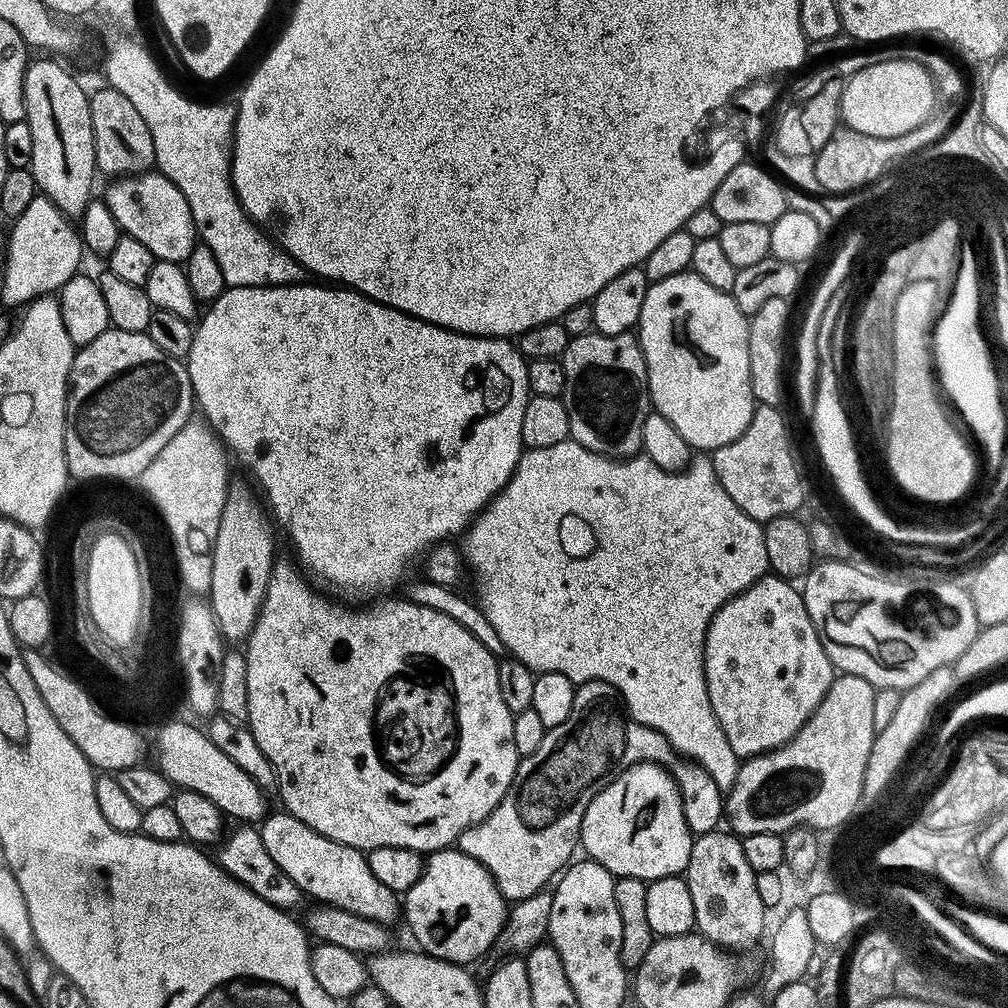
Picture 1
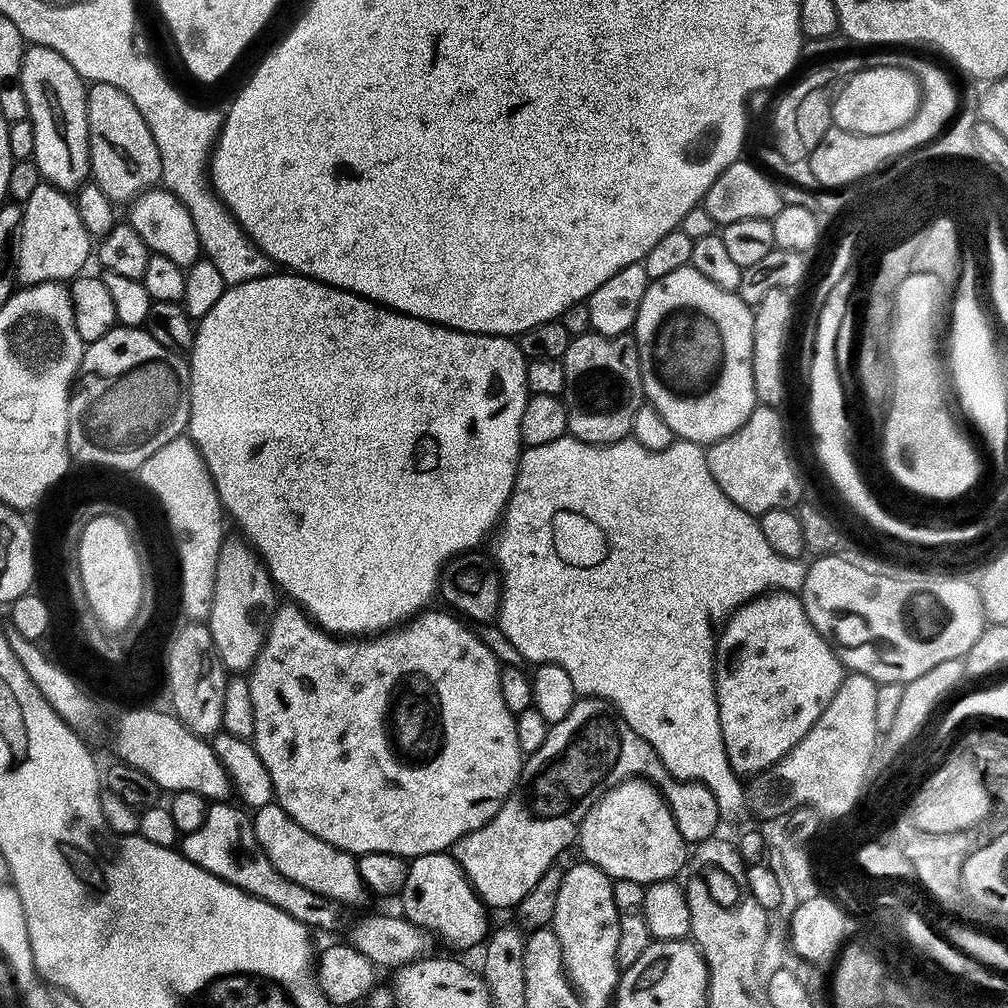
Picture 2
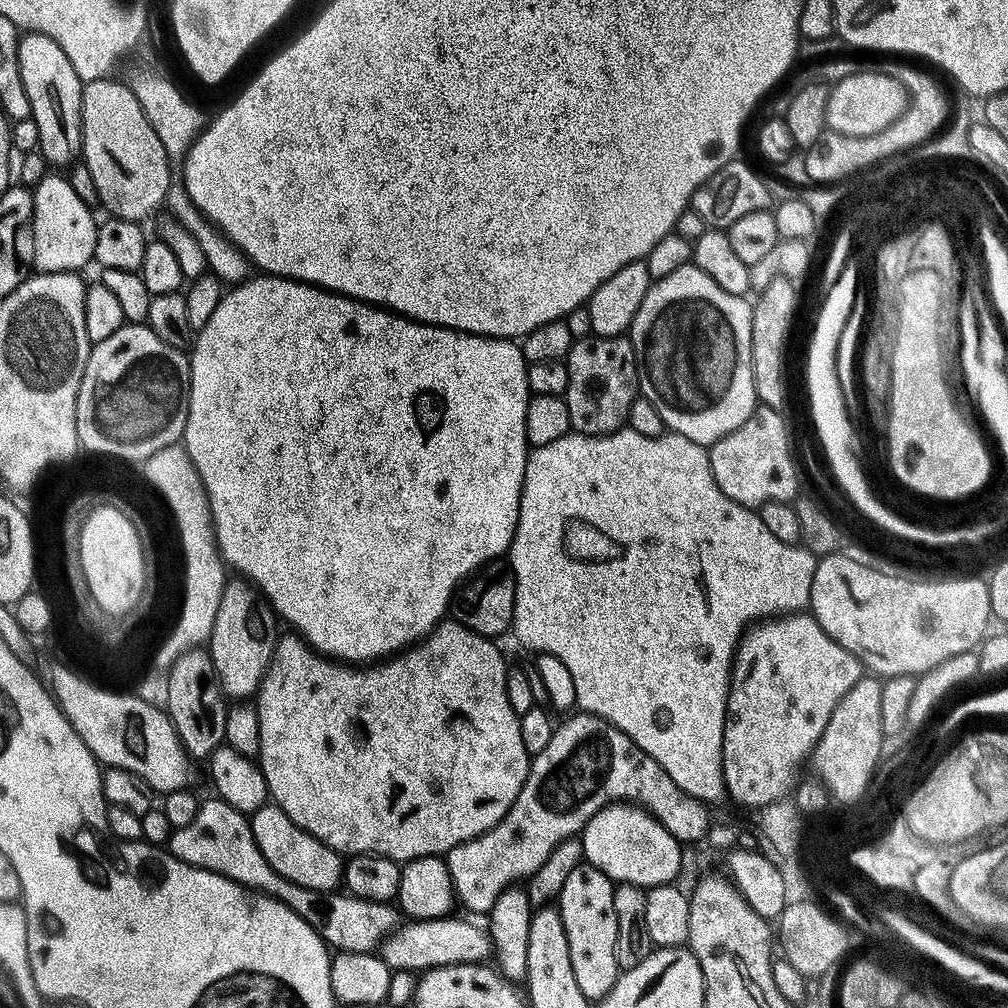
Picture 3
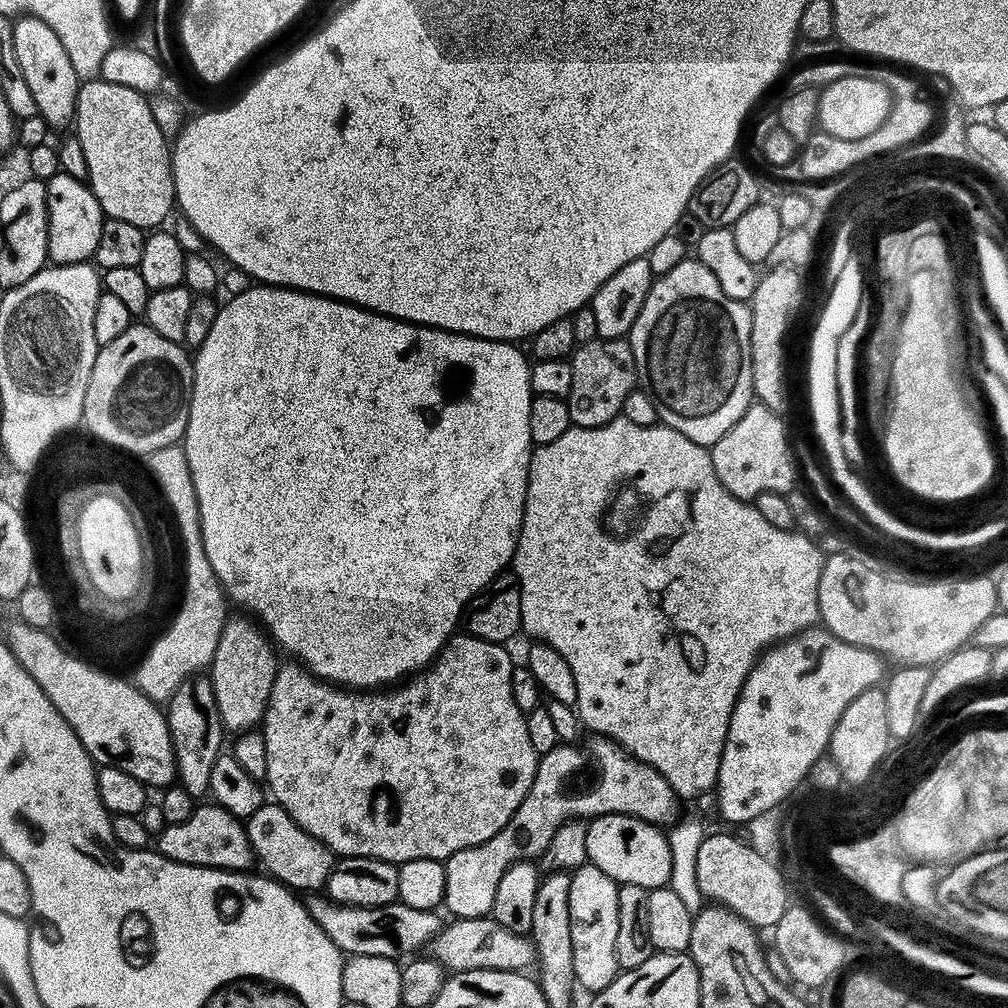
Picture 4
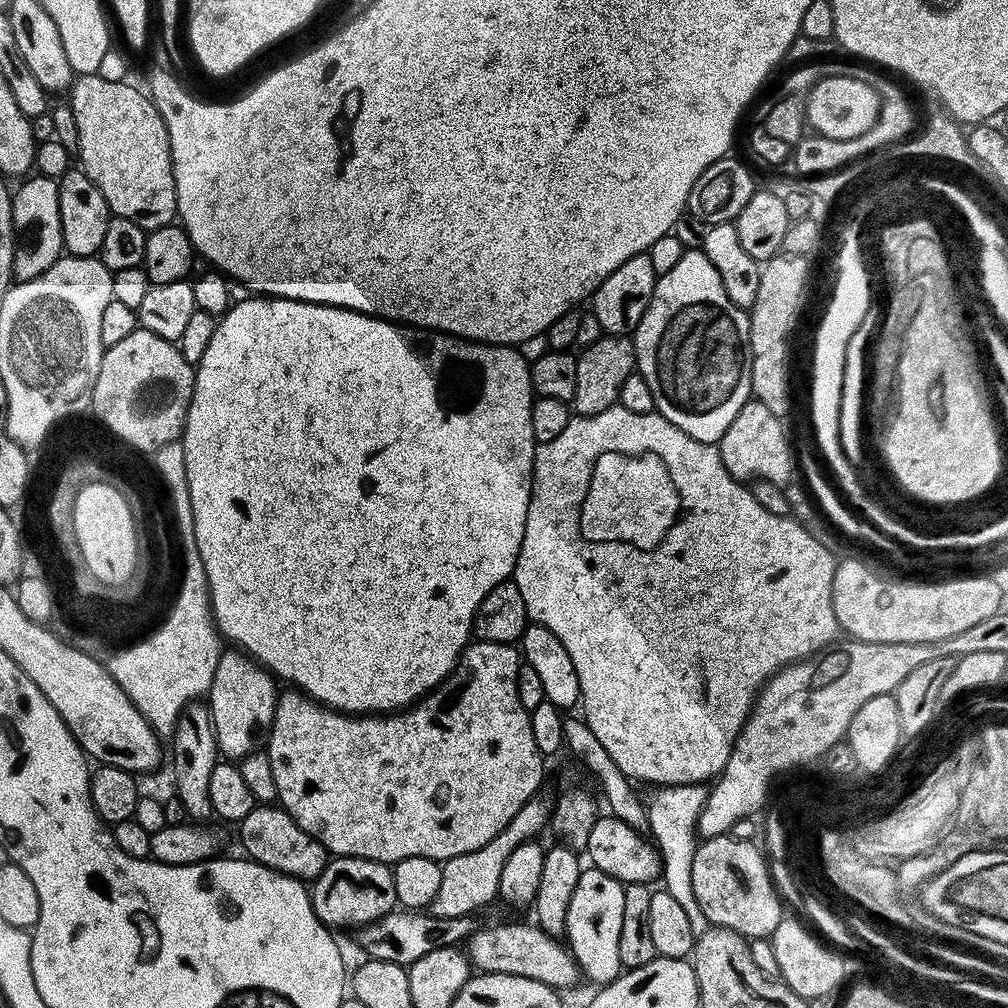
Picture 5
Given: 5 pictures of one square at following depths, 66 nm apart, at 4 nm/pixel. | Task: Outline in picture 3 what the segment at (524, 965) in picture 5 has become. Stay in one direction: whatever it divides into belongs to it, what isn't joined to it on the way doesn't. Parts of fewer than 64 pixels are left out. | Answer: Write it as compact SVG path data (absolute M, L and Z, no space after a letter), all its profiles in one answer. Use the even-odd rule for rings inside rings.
M441 918L439 920L412 920L401 923L400 927L380 945L378 955L386 962L386 966L395 971L410 971L423 974L429 968L441 968L451 964L479 964L487 961L493 955L492 939L488 937L487 927L471 924L468 920L452 920Z

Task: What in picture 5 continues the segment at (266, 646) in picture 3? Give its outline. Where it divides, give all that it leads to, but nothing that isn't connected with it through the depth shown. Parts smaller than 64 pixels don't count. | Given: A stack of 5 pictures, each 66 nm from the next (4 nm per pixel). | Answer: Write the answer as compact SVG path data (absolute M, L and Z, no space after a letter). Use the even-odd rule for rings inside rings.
M243 650L231 651L221 651L212 684L208 688L206 703L212 714L219 755L224 758L239 758L257 751L272 731L278 691L276 692L277 681L263 664L253 660Z

